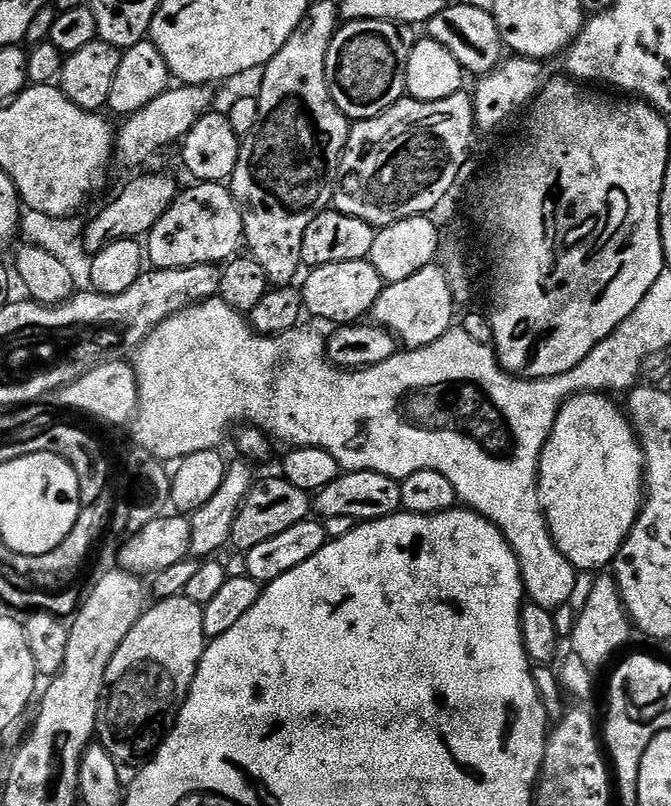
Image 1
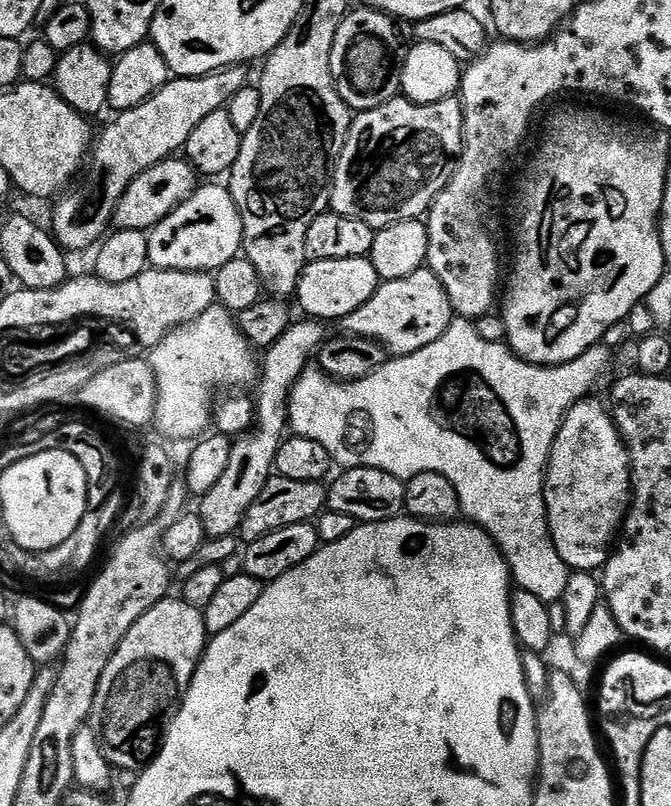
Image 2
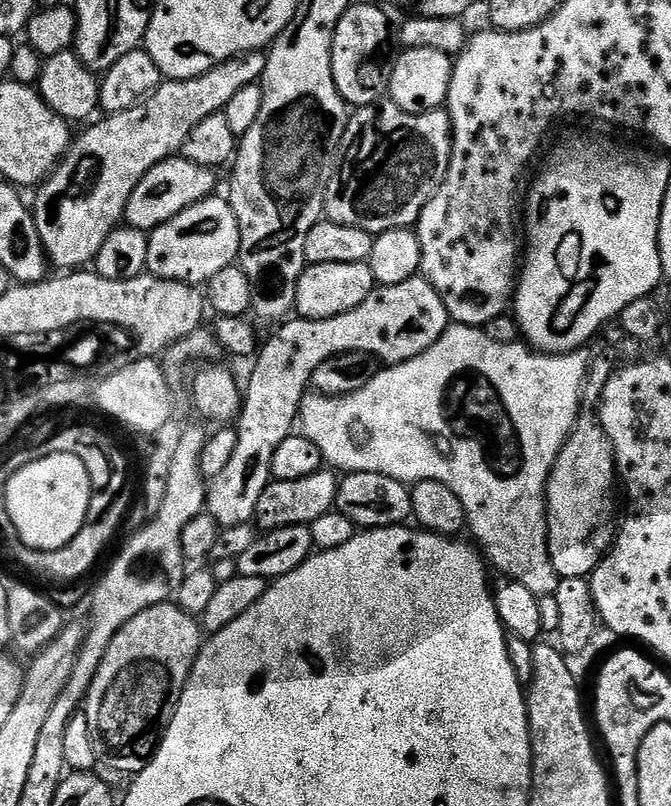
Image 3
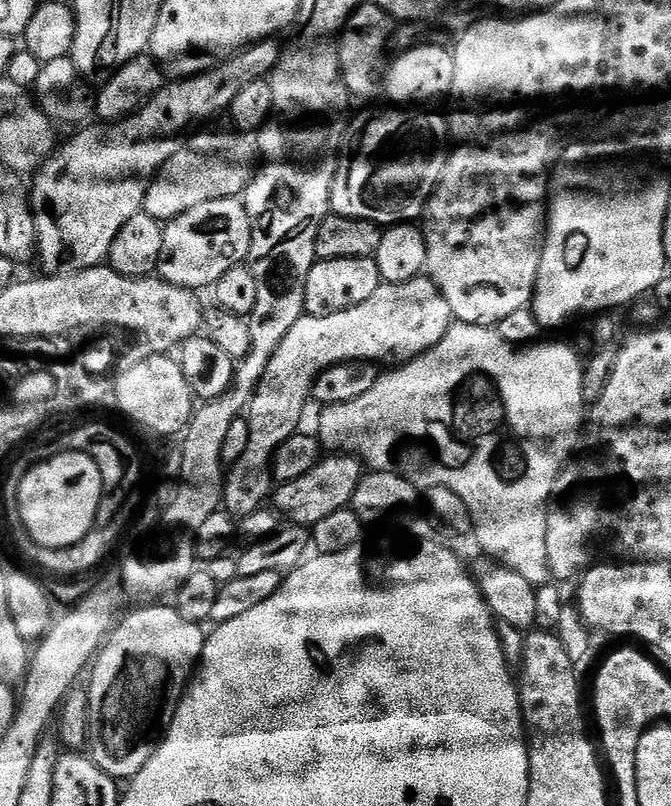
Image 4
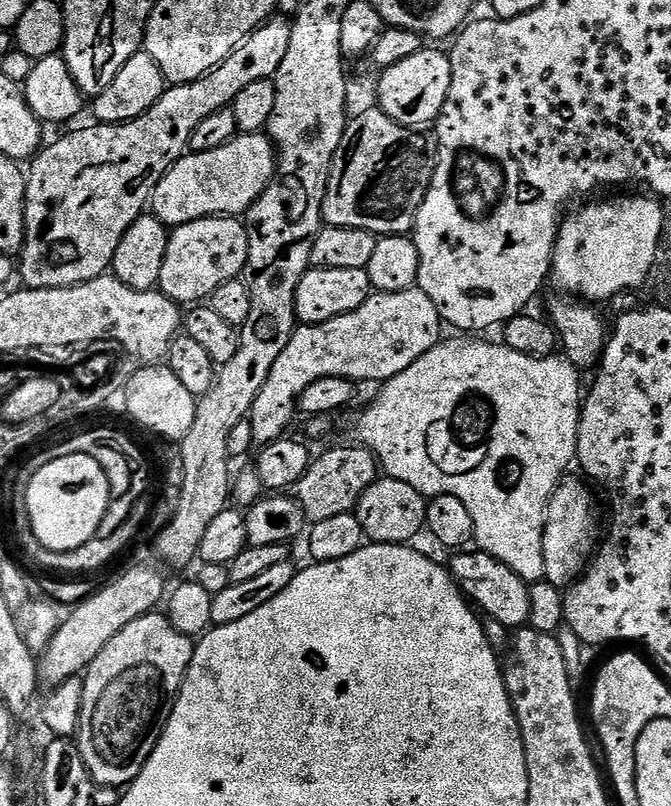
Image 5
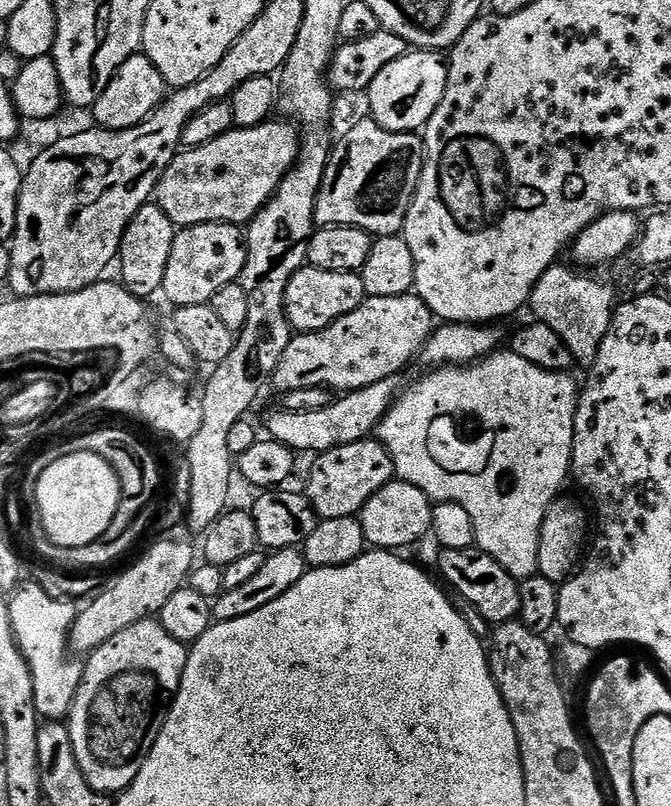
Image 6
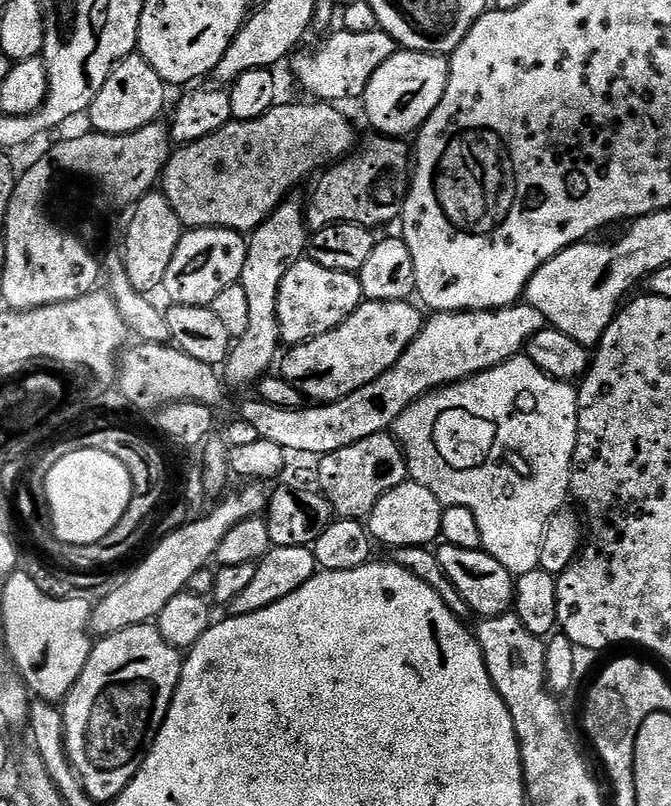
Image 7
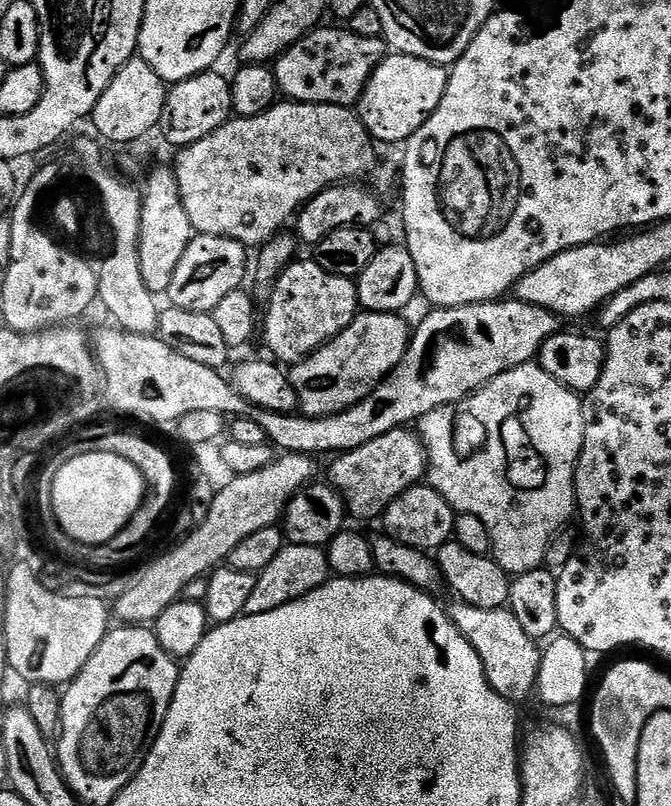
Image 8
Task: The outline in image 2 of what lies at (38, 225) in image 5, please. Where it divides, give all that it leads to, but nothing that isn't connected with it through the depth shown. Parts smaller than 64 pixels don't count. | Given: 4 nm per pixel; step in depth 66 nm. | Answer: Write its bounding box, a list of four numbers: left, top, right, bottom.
[50,66,248,253]

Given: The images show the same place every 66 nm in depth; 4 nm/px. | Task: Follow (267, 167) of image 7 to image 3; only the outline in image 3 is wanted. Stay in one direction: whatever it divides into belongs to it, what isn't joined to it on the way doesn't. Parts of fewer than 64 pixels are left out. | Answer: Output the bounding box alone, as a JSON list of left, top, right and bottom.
[124,158,217,233]

